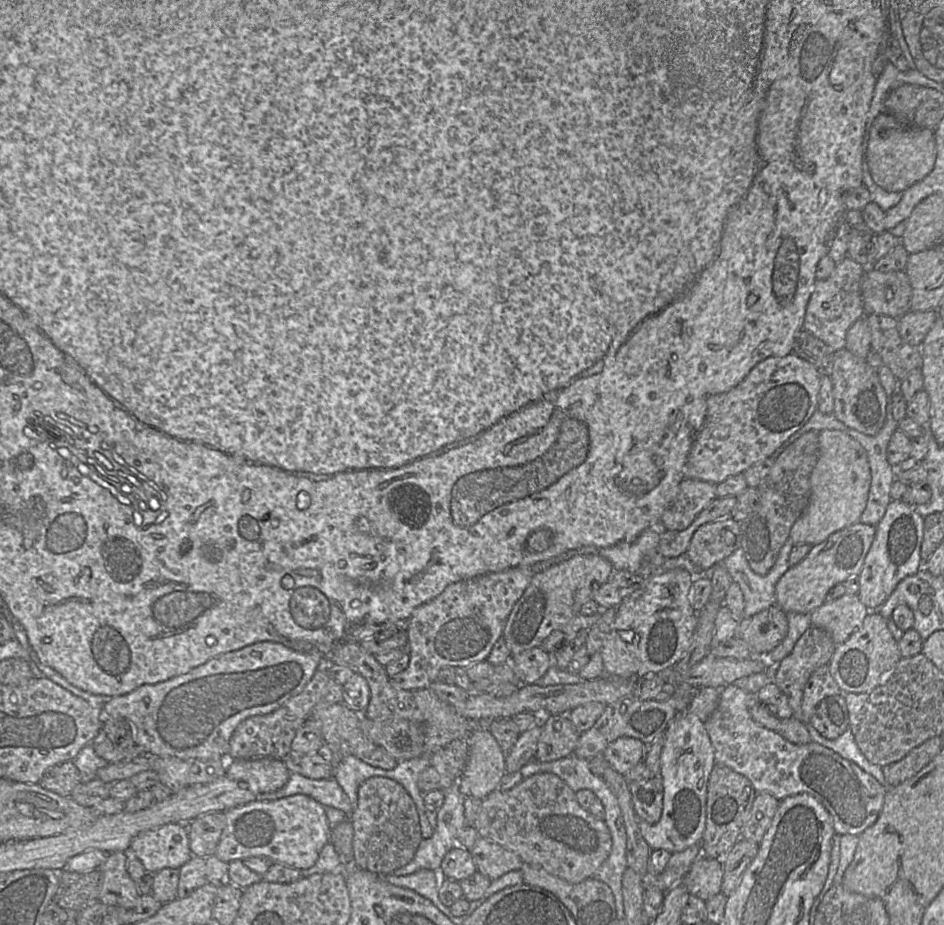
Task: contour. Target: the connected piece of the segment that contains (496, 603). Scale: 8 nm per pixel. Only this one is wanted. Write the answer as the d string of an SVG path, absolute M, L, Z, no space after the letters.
M521 566L461 580L448 585L437 597L415 608L407 620L406 629L409 666L391 679L392 685L402 690L425 689L437 681L438 673L443 668L467 668L486 661L494 644L503 634L513 606L525 592L533 575L532 566Z

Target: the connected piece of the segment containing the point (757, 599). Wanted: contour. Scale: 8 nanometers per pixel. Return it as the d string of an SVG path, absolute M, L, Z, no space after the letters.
M787 538L781 547L777 559L765 575L755 573L749 566L742 547L738 547L723 563L733 582L736 582L743 593L744 615L748 617L775 604L775 586L779 578L790 567L788 559L793 546Z

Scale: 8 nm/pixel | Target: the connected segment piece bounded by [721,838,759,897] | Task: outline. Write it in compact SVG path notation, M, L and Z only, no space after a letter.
M740 838L722 858L724 870L721 892L728 897L758 853L759 844Z

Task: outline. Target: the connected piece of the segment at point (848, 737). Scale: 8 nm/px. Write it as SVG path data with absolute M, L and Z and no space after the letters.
M810 722L805 725L813 742L833 750L846 760L856 763L865 772L875 777L880 784L887 786L882 767L872 764L863 755L855 741L852 730L849 727L838 738L827 739L823 737Z

